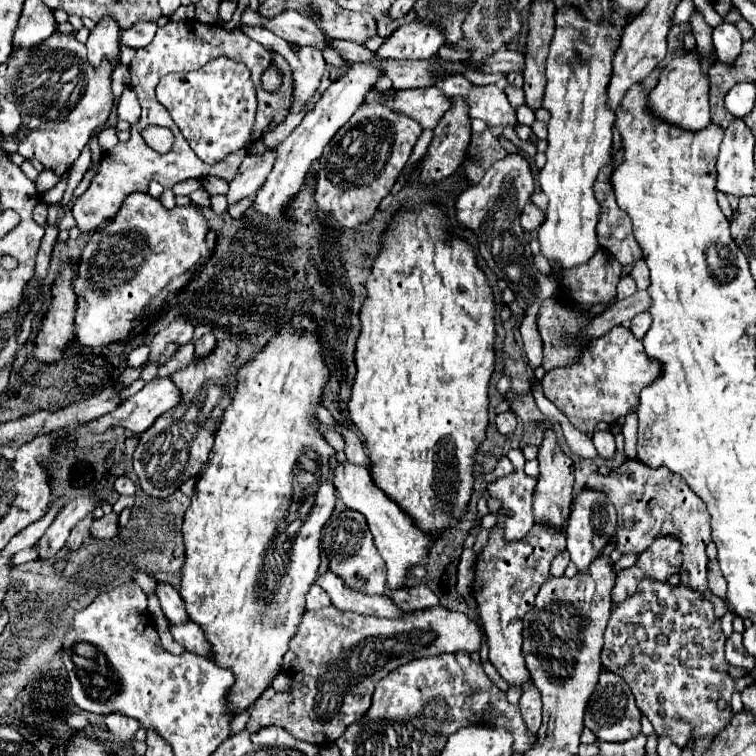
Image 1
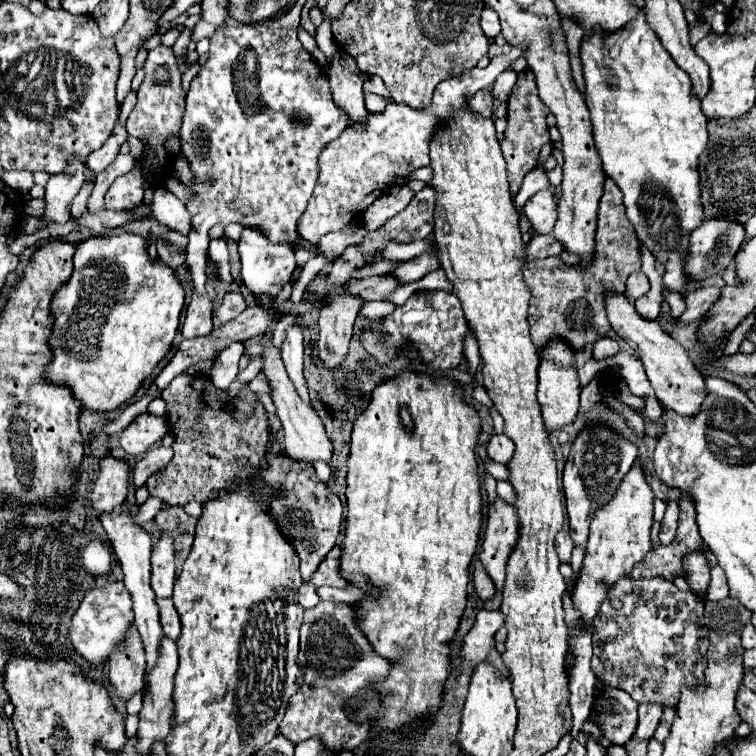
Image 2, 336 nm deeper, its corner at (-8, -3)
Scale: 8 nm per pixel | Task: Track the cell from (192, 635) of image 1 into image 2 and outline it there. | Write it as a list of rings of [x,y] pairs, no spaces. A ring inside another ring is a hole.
[[[158,598],[158,608],[160,608],[160,622],[162,622],[166,636],[176,642],[180,638],[180,632],[182,632],[182,622],[180,622],[180,616],[178,616],[172,600]]]

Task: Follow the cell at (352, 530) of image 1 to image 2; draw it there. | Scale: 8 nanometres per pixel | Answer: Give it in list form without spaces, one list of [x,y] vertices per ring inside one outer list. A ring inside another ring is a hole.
[[[334,546],[328,552],[328,556],[320,562],[320,568],[316,570],[316,576],[310,580],[314,586],[334,586],[334,588],[348,588],[348,586],[352,586],[340,574],[340,554],[342,554],[340,546]]]

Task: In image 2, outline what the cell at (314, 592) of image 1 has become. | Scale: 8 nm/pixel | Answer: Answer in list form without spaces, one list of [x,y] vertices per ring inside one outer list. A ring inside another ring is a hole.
[[[304,582],[302,588],[298,590],[298,604],[304,608],[314,608],[318,602],[320,602],[320,596],[316,592],[316,586]]]

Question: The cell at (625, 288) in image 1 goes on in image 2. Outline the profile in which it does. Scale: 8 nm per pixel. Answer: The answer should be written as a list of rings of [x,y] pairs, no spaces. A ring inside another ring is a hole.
[[[634,272],[626,282],[626,292],[634,300],[642,298],[648,292],[648,288],[650,288],[650,280],[648,280],[648,276],[644,272]]]

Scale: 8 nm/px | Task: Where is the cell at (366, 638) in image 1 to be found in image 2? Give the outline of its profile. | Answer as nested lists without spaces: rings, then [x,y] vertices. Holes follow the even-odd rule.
[[[320,602],[316,608],[304,612],[304,624],[302,624],[302,636],[300,636],[300,666],[304,670],[304,684],[298,688],[298,692],[290,698],[290,704],[286,708],[286,714],[280,722],[280,734],[292,740],[294,744],[304,742],[308,738],[320,738],[320,742],[326,746],[326,750],[338,754],[342,750],[356,750],[360,744],[364,744],[370,734],[374,720],[366,720],[362,724],[356,724],[346,714],[346,702],[370,688],[370,684],[378,684],[386,680],[390,670],[396,666],[392,660],[382,658],[366,634],[358,628],[358,616],[356,608],[342,602]]]

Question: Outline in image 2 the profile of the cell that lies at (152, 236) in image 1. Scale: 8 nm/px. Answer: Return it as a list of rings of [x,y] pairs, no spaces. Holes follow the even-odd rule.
[[[138,234],[94,236],[78,244],[74,256],[74,274],[52,300],[56,312],[56,332],[52,332],[54,360],[48,366],[48,380],[68,386],[82,406],[112,412],[134,396],[140,384],[152,374],[154,366],[168,354],[184,308],[184,286],[170,266],[152,260],[146,240]]]

